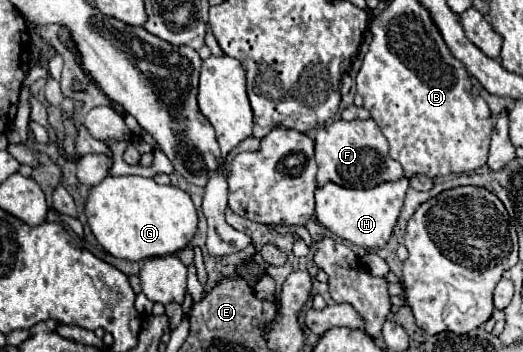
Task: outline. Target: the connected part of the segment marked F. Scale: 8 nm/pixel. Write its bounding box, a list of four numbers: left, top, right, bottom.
[315,120,403,188]

